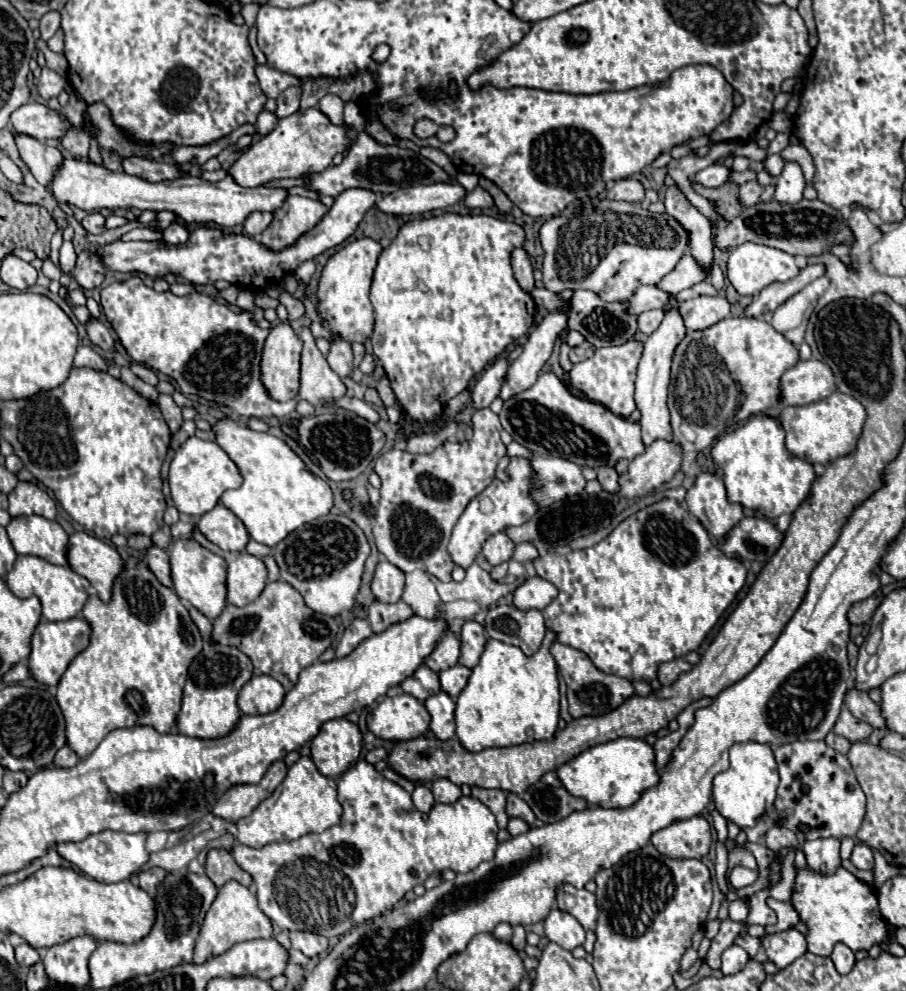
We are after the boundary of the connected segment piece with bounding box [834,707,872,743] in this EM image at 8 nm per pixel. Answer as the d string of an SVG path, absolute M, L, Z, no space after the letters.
M846 707L842 709L836 725L834 725L834 733L836 735L842 735L846 737L850 743L856 743L856 741L862 741L866 739L870 733L872 733L872 727L860 719L856 719Z

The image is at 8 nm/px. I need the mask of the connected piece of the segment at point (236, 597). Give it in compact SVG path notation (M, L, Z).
M238 553L234 561L228 563L228 577L226 577L226 601L244 607L252 603L260 591L264 589L268 579L268 571L264 561L244 553Z

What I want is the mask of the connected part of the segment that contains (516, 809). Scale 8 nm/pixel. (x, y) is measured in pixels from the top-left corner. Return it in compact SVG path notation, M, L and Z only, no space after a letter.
M508 793L506 813L508 813L508 817L520 817L520 819L528 821L532 827L534 827L534 825L538 825L538 821L536 821L536 817L534 817L532 809L528 807L528 803L524 803L524 799L520 799L520 797L518 797L518 795L514 795L514 793Z

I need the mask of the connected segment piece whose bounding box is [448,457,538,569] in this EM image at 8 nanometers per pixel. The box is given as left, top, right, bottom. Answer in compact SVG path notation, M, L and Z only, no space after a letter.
M514 457L510 461L510 465L506 467L506 479L500 481L494 477L492 483L468 503L468 507L464 509L464 513L460 515L460 519L454 527L454 533L452 533L452 539L448 545L448 553L452 555L456 565L460 565L464 569L470 567L472 561L476 559L476 555L480 553L484 541L490 535L494 535L498 531L506 531L510 525L522 525L528 519L532 519L532 515L536 515L538 505L534 503L534 499L530 495L532 483L534 483L534 471L532 471L528 459Z

